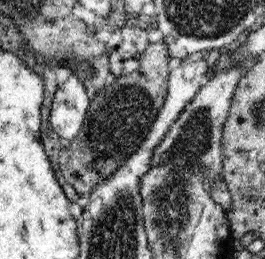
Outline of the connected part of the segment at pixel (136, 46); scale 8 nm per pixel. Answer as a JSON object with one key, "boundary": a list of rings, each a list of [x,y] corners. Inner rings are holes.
{"boundary":[[[125,25],[115,30],[105,41],[109,49],[111,76],[126,76],[139,67],[141,55],[150,44],[148,30],[135,25]]]}

